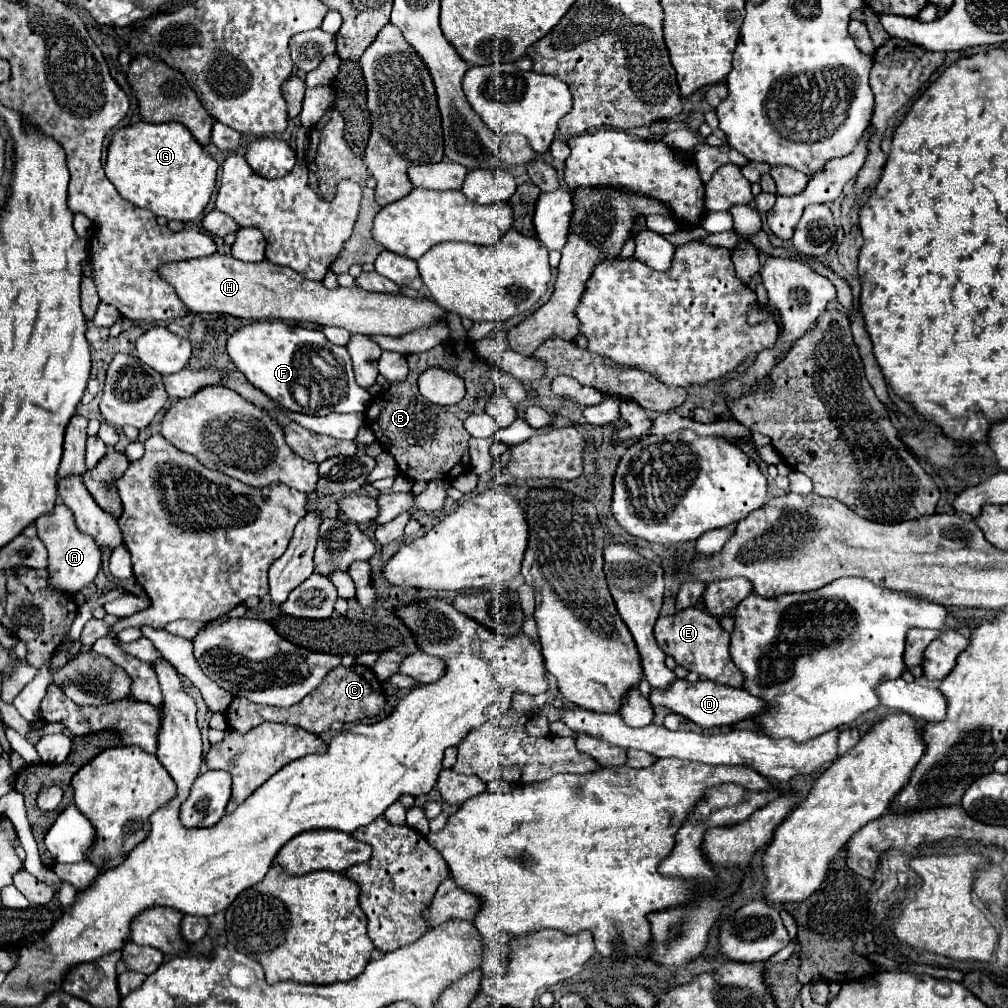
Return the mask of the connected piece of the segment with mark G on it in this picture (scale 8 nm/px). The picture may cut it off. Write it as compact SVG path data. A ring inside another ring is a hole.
M138 121L116 129L108 147L104 171L116 191L136 207L146 207L154 215L162 215L168 221L192 221L210 201L216 185L218 163L182 123Z

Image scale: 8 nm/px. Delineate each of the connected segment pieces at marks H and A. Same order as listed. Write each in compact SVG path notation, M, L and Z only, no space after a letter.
M212 253L208 257L164 263L158 267L158 273L174 287L176 295L190 313L228 313L250 321L312 321L324 327L342 327L350 333L392 337L402 337L418 327L442 321L446 317L446 313L428 299L368 293L360 287L326 289L322 283L302 279L302 275L294 269L274 265L266 259L260 263L244 263L232 255Z
M58 503L52 509L52 513L40 515L40 519L36 519L36 529L38 529L38 537L44 541L44 545L48 549L48 583L50 583L50 587L54 587L56 591L74 595L82 587L86 587L88 583L94 581L94 577L100 569L100 563L102 563L102 559L100 559L102 555L100 555L96 543L92 543L92 539L88 539L88 535L76 531L72 511L68 511L68 507Z

